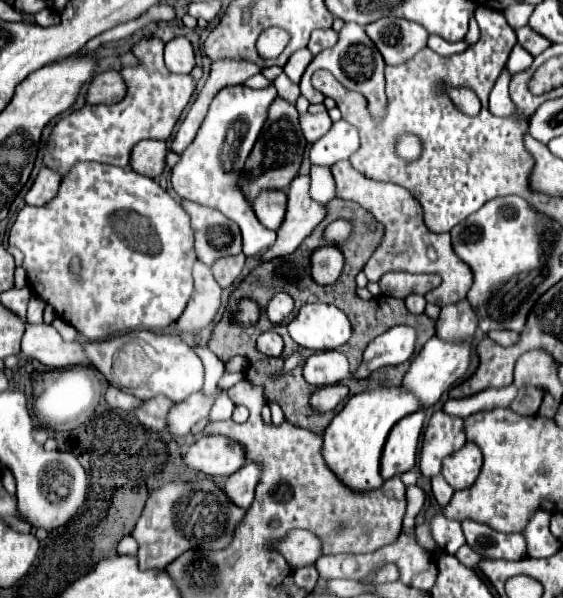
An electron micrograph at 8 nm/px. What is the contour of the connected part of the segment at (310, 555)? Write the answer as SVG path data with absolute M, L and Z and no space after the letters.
M294 529L284 541L280 541L280 553L284 553L290 567L298 569L312 565L322 555L322 543L316 533Z

